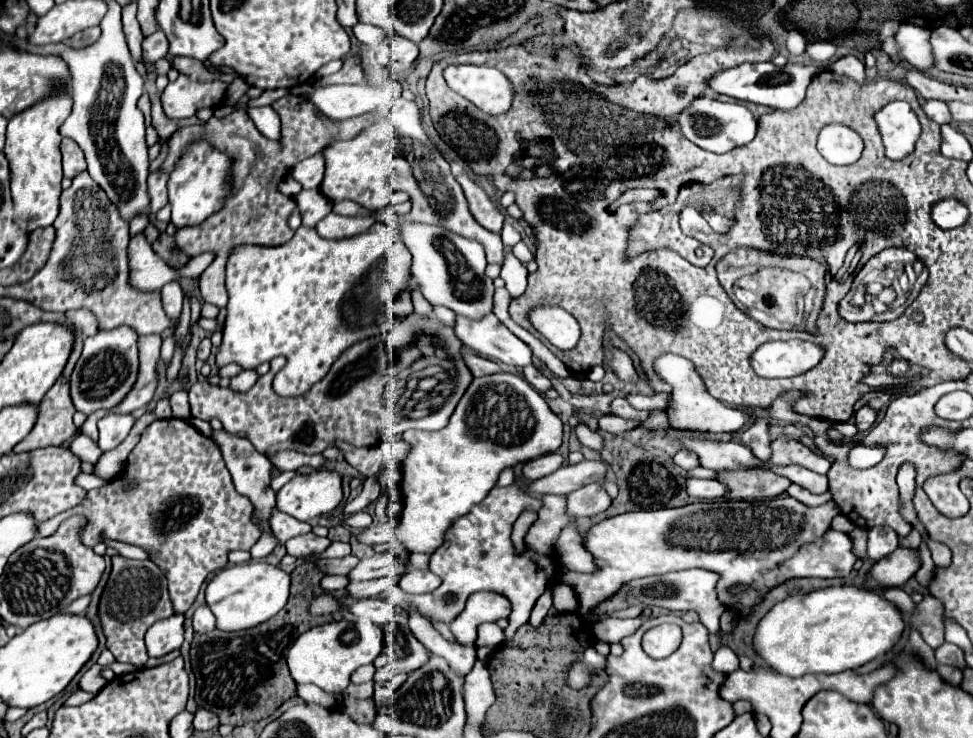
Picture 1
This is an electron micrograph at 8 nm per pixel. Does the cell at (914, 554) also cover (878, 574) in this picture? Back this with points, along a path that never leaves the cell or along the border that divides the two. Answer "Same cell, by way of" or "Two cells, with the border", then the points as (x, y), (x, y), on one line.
Same cell, by way of (898, 573)

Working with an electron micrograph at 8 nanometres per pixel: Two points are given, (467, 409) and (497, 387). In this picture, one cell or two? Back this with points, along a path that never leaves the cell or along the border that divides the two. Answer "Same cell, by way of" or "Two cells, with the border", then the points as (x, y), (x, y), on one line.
Same cell, by way of (480, 393)

